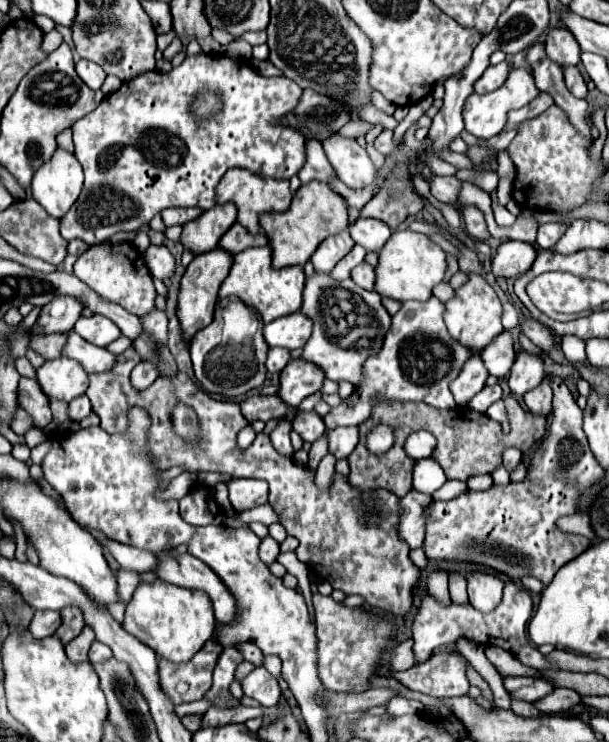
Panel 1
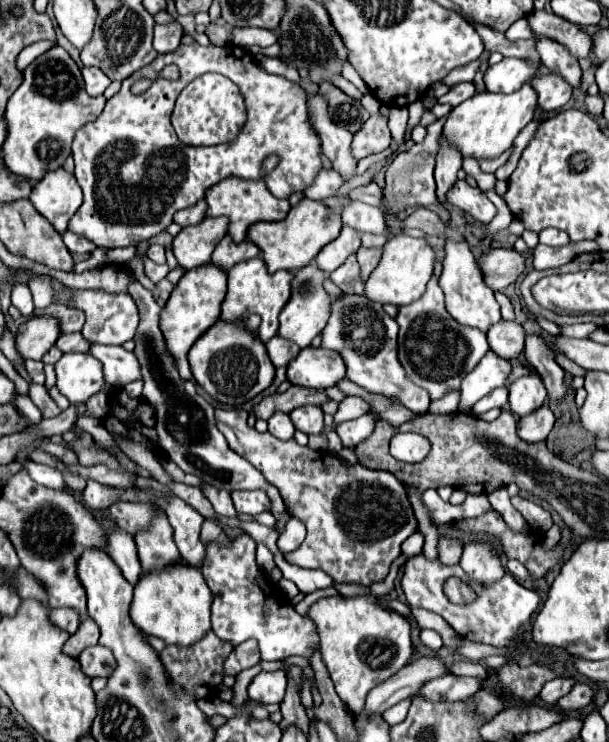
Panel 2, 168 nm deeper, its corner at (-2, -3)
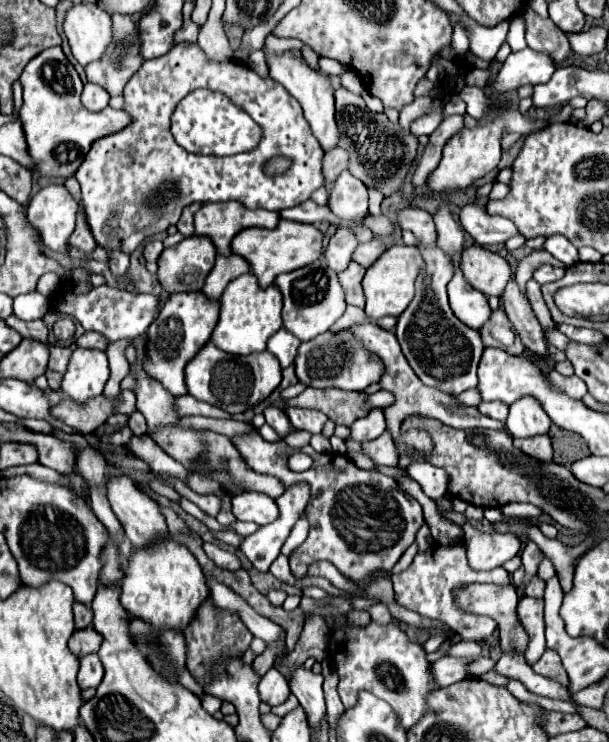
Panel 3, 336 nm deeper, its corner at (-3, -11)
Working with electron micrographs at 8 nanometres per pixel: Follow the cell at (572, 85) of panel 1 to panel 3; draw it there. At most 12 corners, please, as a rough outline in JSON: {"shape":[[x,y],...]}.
{"shape":[[534,14],[526,20],[526,42],[562,66],[570,56],[566,34]]}

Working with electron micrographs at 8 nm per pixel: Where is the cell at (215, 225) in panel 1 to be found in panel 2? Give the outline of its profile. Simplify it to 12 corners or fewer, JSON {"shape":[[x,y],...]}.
{"shape":[[205,218],[173,238],[183,270],[211,262],[227,218]]}

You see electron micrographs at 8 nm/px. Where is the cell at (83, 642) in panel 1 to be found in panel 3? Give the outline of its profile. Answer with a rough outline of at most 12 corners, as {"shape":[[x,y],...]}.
{"shape":[[92,626],[68,640],[74,656],[98,652],[100,634]]}

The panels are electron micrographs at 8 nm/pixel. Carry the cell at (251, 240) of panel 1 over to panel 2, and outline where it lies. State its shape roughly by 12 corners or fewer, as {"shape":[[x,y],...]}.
{"shape":[[229,236],[217,244],[211,262],[221,270],[259,256],[253,242],[233,244]]}

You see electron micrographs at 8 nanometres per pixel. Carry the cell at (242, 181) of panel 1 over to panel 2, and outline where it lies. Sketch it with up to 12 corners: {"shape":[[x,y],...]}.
{"shape":[[223,180],[205,192],[207,216],[227,216],[235,244],[261,220],[283,220],[287,200],[263,180]]}

